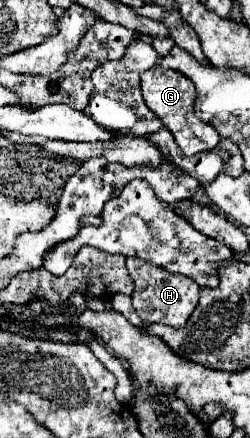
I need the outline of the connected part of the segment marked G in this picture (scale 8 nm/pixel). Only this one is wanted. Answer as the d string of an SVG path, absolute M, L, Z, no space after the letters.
M156 64L154 68L142 72L140 76L140 90L144 96L146 106L162 120L162 124L172 132L176 144L180 146L180 150L186 156L194 156L198 152L208 152L214 150L220 142L218 132L214 130L214 126L202 122L196 114L194 114L194 102L196 102L196 88L194 82L190 78L186 78L182 72L178 70L164 70L160 64Z

